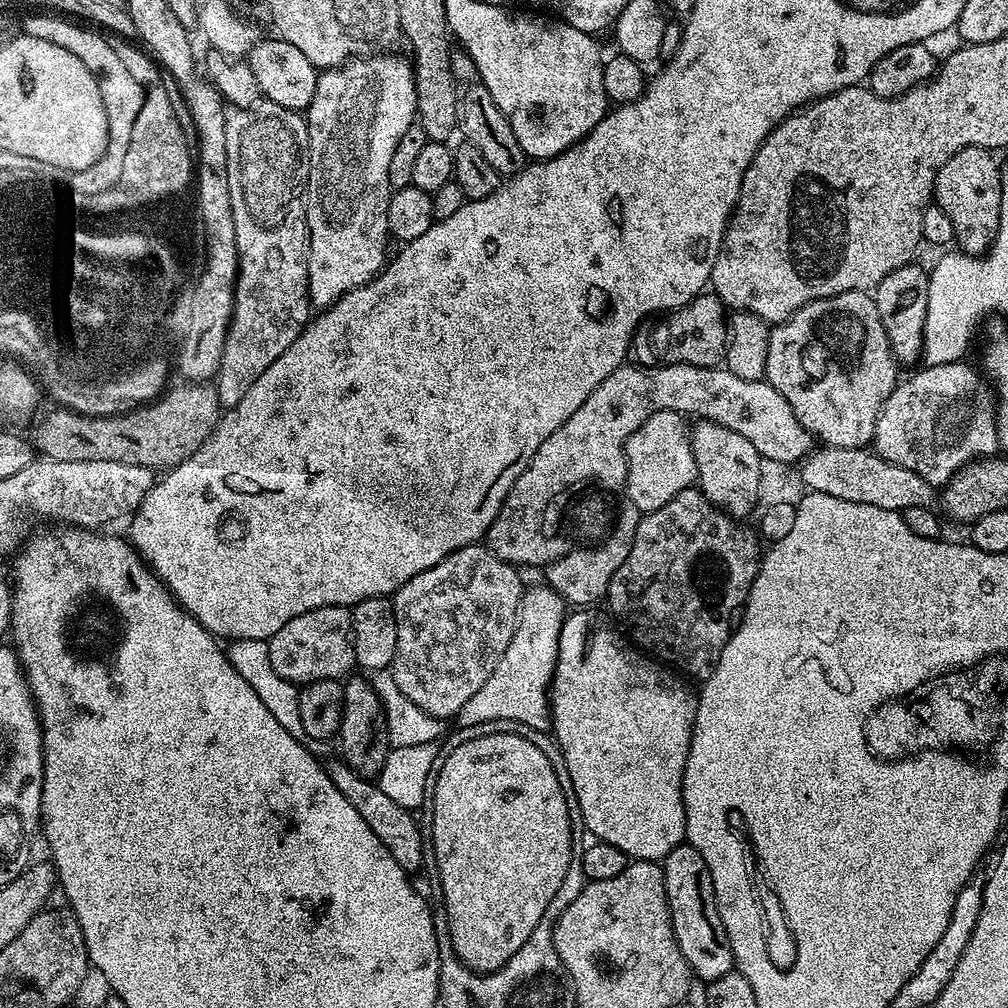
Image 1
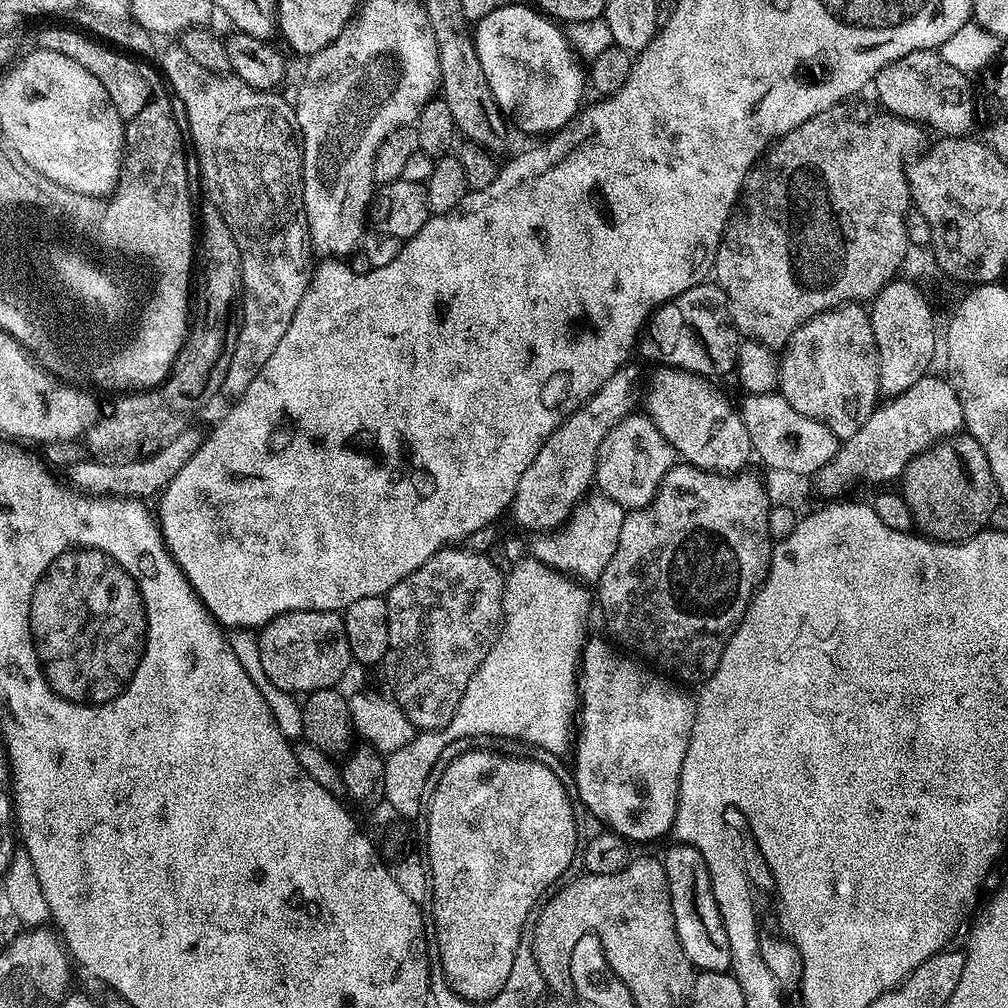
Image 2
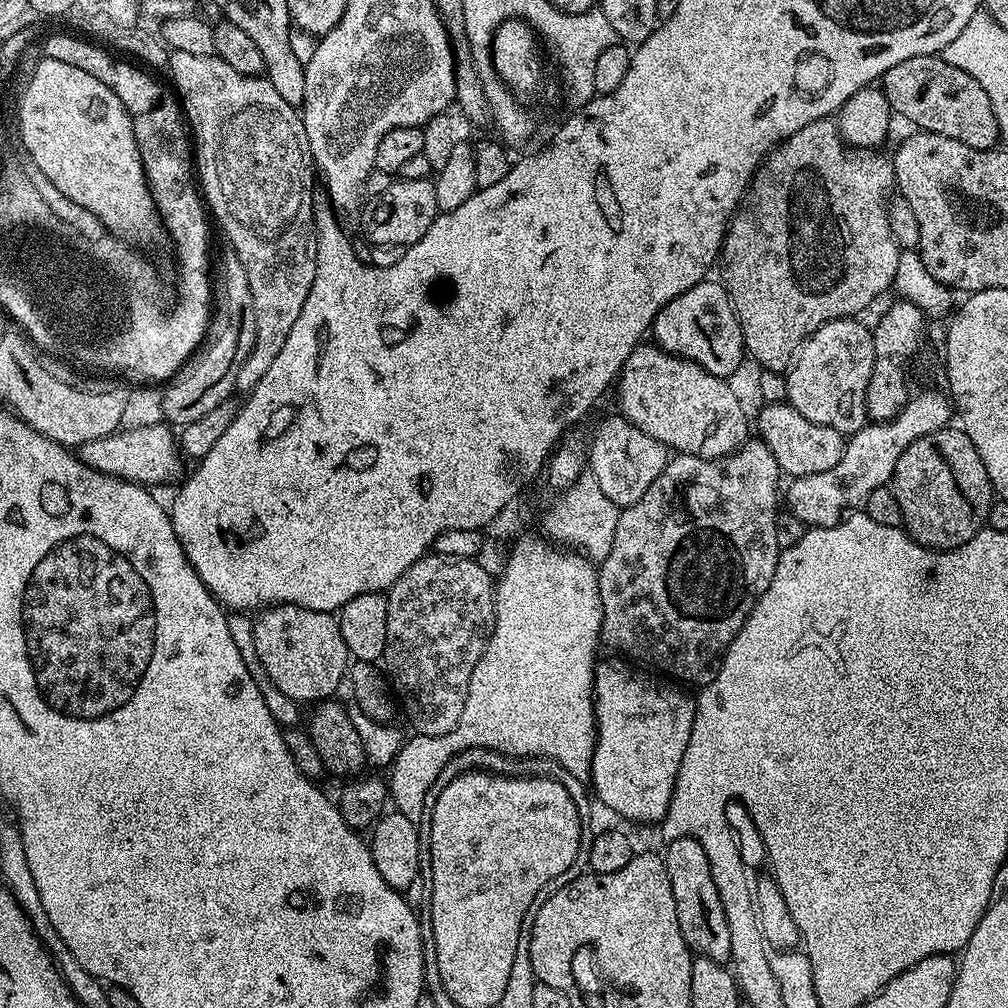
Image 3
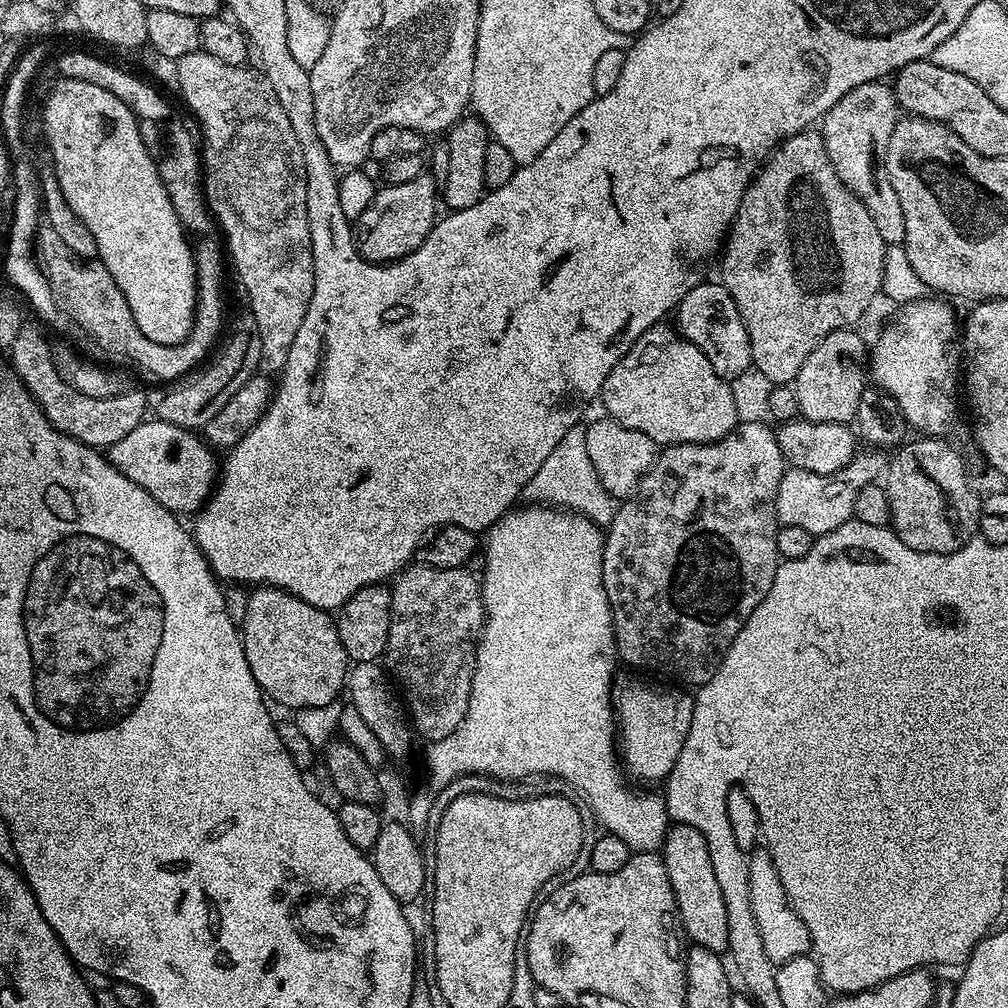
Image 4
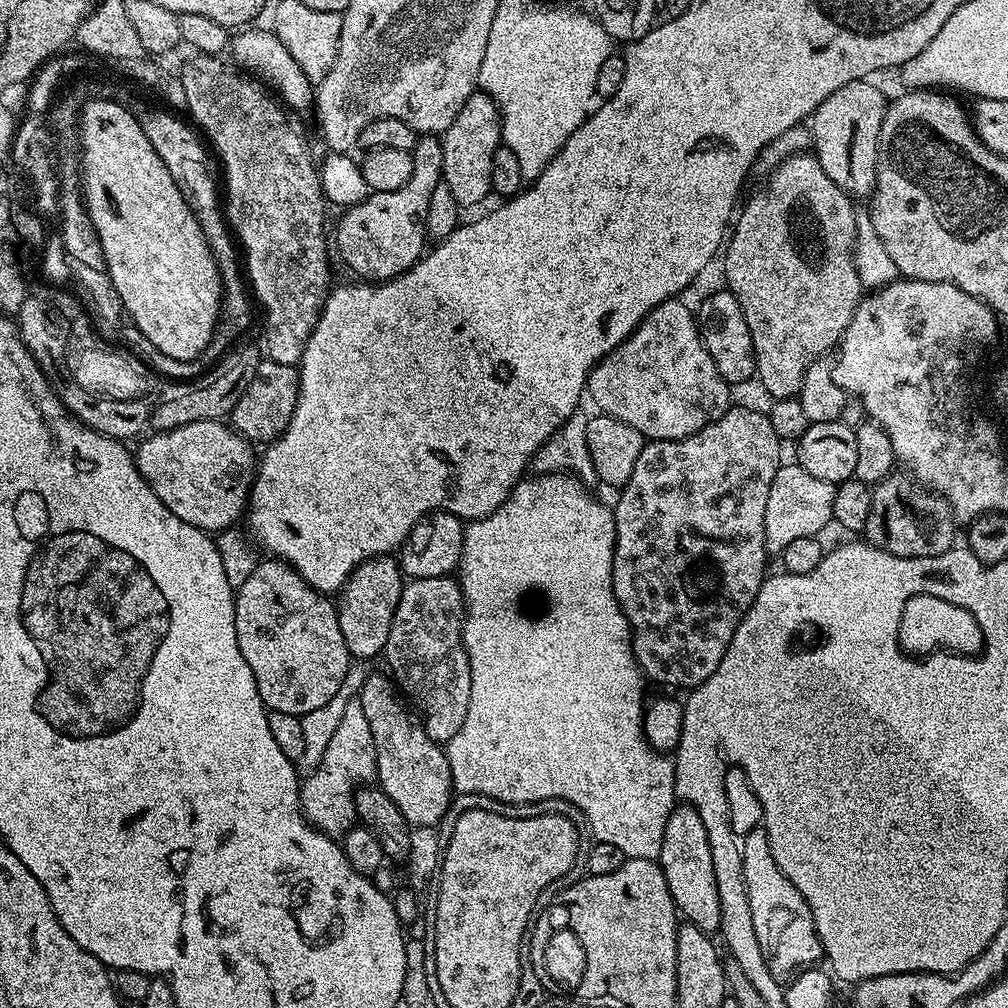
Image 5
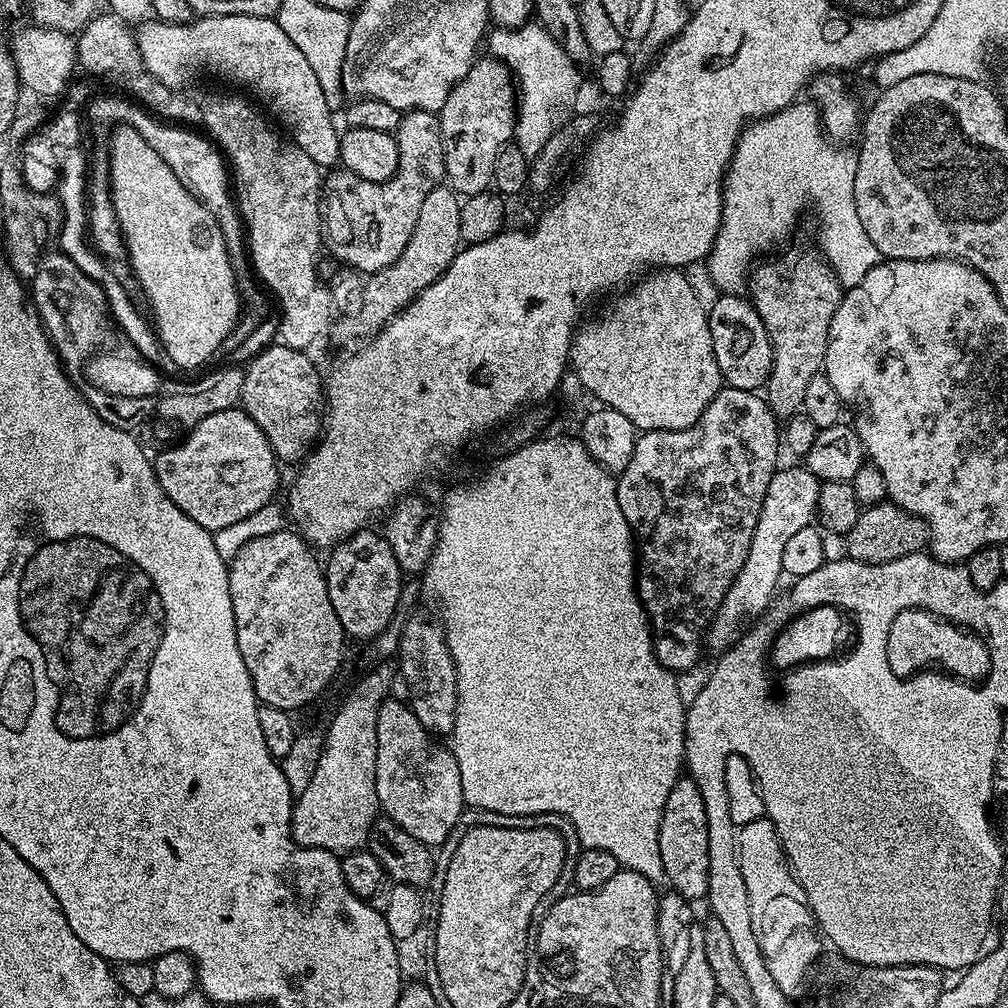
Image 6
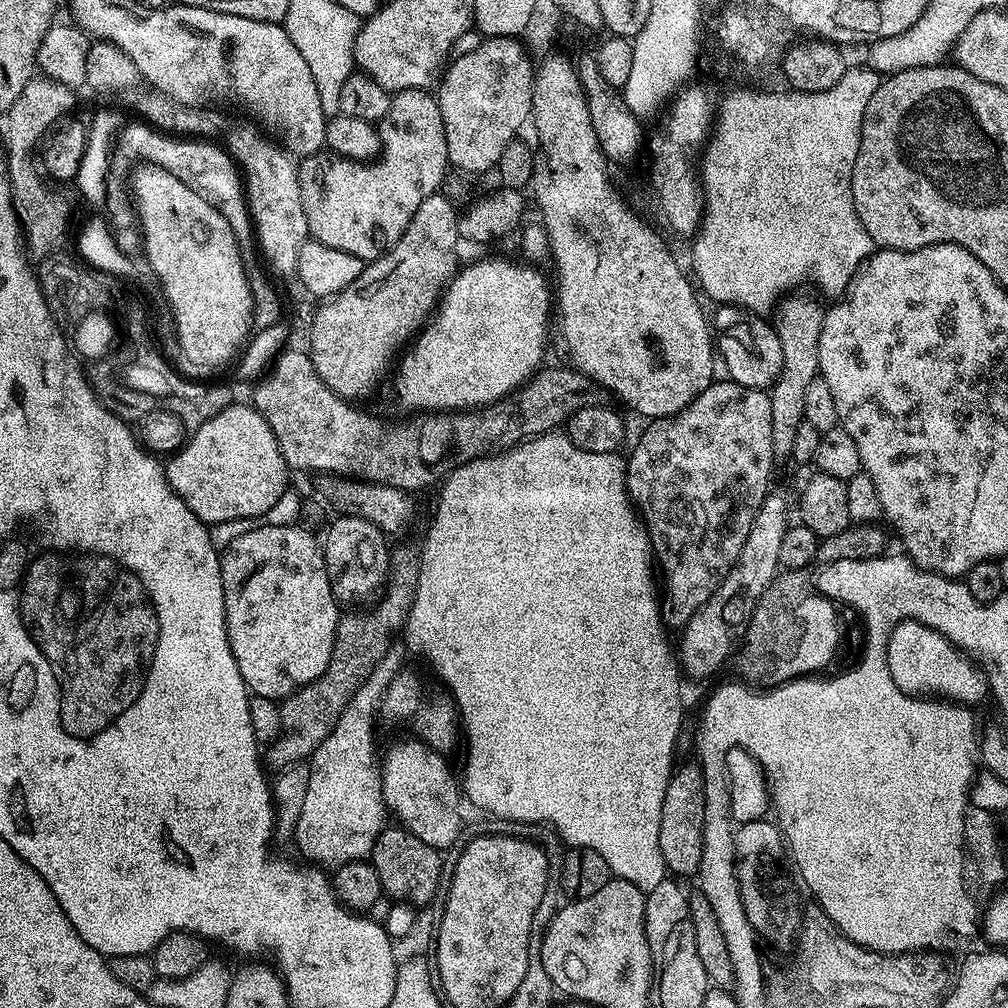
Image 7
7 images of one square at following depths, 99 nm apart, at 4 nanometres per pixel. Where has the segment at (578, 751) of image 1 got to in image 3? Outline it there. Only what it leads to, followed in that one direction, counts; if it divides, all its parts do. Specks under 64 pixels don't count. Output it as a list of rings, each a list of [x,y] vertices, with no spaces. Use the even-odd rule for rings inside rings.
[[[601,659],[599,663],[597,663],[593,674],[593,694],[595,696],[596,709],[596,749],[593,751],[592,771],[590,773],[590,781],[592,780],[593,788],[591,788],[591,791],[600,804],[605,804],[610,810],[616,811],[621,821],[627,822],[627,820],[633,820],[636,824],[659,825],[664,817],[668,815],[668,807],[672,801],[672,791],[678,778],[678,766],[682,766],[684,755],[686,754],[686,746],[690,742],[690,734],[692,733],[694,718],[696,717],[696,705],[691,695],[689,697],[683,696],[678,689],[671,688],[671,686],[676,687],[671,683],[668,683],[669,685],[659,684],[658,681],[651,680],[651,678],[647,676],[647,674],[649,675],[647,671],[633,666],[627,659],[612,659],[616,660]]]

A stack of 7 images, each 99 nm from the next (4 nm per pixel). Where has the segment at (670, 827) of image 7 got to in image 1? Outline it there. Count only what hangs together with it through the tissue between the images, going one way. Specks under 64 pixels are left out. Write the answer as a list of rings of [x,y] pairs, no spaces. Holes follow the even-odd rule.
[[[687,842],[679,844],[662,861],[666,898],[672,915],[672,925],[682,958],[686,958],[689,970],[697,981],[711,982],[722,974],[733,971],[730,938],[726,938],[726,926],[718,918],[718,906],[714,902],[714,886],[710,870],[698,850]]]

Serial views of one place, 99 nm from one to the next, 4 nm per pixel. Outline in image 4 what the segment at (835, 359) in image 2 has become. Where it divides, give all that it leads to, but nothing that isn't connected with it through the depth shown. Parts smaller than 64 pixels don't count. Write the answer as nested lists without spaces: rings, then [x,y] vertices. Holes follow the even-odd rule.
[[[840,328],[826,334],[826,338],[810,350],[810,358],[802,362],[802,370],[798,370],[794,381],[800,416],[814,422],[851,425],[866,387],[866,372],[860,369],[863,360],[865,363],[866,344],[864,348],[864,340],[856,330]]]

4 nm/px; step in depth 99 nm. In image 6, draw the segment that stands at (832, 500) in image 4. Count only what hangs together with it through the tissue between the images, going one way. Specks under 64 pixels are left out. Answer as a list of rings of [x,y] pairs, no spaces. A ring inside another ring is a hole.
[[[803,466],[797,468],[781,467],[770,478],[770,486],[766,486],[766,498],[762,502],[762,514],[758,514],[758,526],[754,526],[754,538],[750,538],[750,550],[746,554],[746,562],[742,562],[742,570],[738,570],[738,578],[726,590],[726,598],[718,606],[706,629],[706,648],[712,652],[724,652],[728,647],[739,645],[741,636],[748,631],[750,625],[768,608],[772,595],[776,592],[776,583],[782,580],[782,550],[788,539],[803,528],[809,527],[817,519],[816,503],[821,488],[821,481],[813,472]]]

